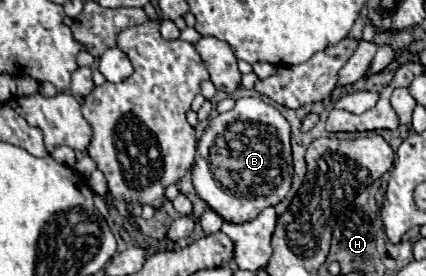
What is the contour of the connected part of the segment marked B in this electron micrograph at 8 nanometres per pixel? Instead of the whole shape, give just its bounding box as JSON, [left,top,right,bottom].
[192,98,292,222]

